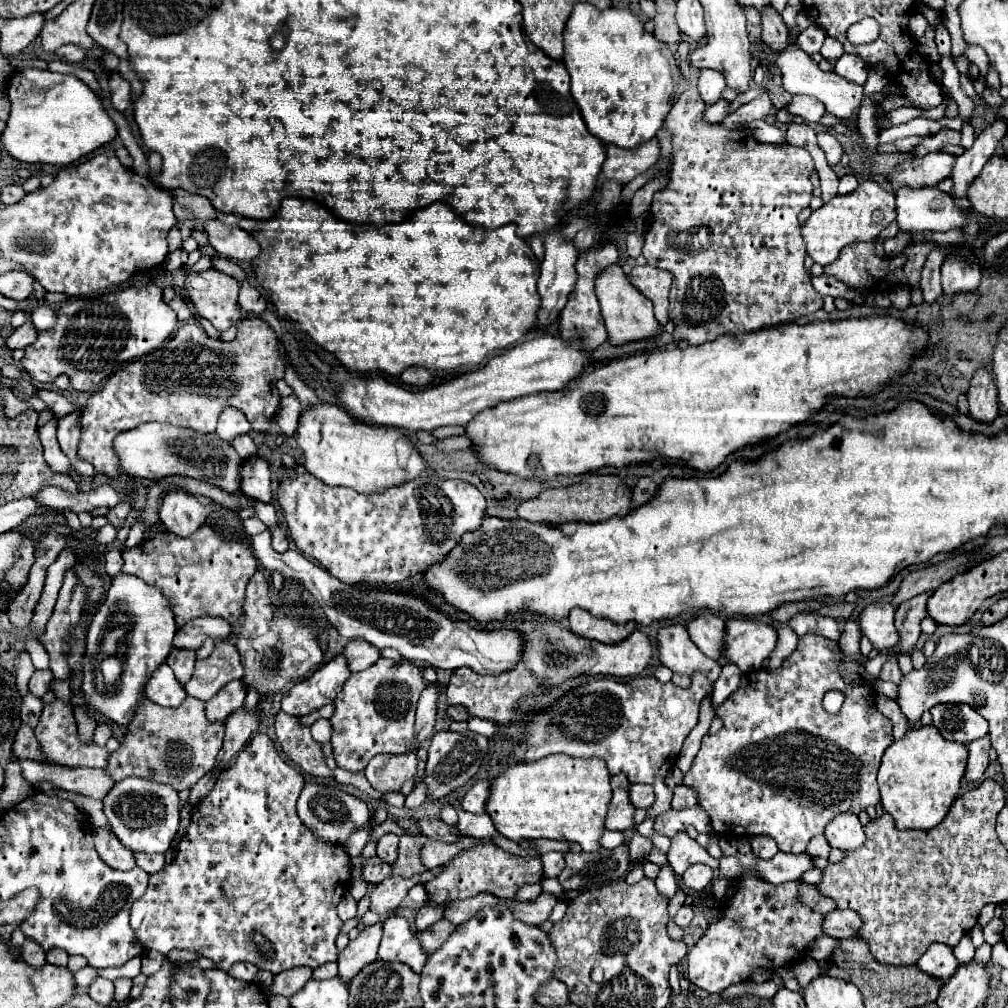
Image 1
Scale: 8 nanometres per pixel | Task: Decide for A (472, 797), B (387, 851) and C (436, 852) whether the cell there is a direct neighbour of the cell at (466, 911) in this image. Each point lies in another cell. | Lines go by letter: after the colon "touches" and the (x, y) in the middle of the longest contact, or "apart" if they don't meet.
A: apart
B: apart
C: apart

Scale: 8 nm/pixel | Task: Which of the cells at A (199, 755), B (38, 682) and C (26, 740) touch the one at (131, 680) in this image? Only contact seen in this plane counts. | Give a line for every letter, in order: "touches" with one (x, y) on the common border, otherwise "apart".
A: touches (135, 710)
B: apart
C: apart

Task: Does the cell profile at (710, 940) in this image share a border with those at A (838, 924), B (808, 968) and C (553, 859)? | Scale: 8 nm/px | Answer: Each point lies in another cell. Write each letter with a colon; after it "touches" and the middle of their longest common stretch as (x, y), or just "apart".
A: touches (822, 926)
B: touches (798, 960)
C: apart

